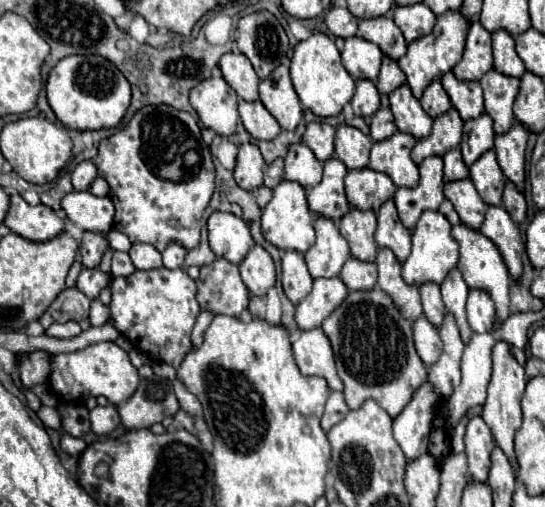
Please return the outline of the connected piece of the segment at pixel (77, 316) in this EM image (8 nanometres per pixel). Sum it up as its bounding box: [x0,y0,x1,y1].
[39,288,91,330]

